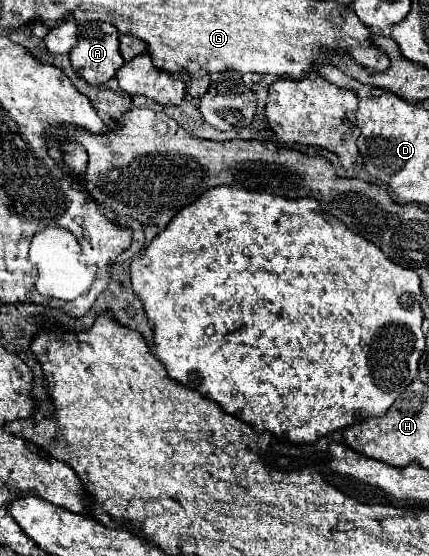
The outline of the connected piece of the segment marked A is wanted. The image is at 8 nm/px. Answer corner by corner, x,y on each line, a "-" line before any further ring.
112,23
78,25
78,43
70,51
74,69
90,85
104,85
124,65
118,47
118,31

